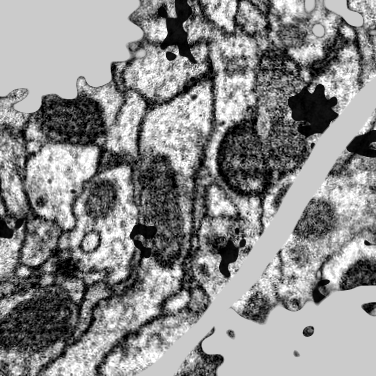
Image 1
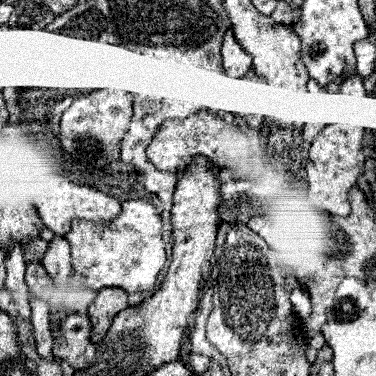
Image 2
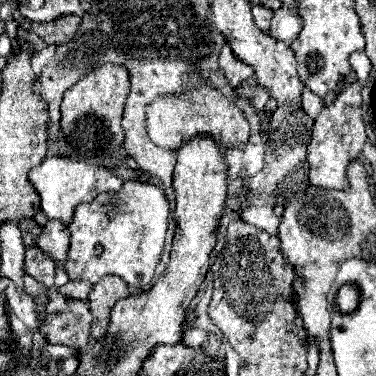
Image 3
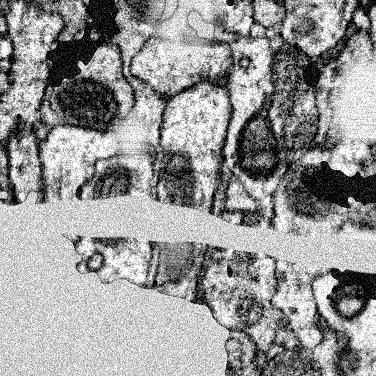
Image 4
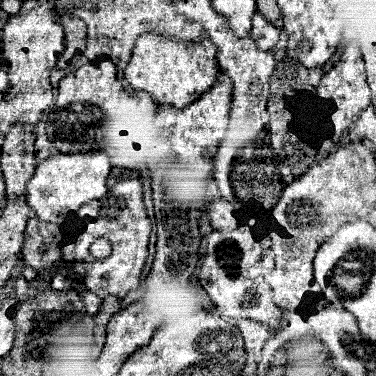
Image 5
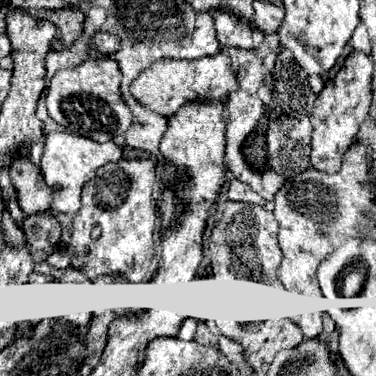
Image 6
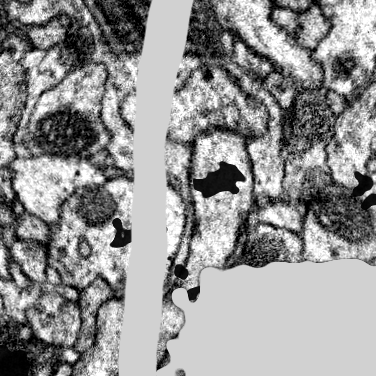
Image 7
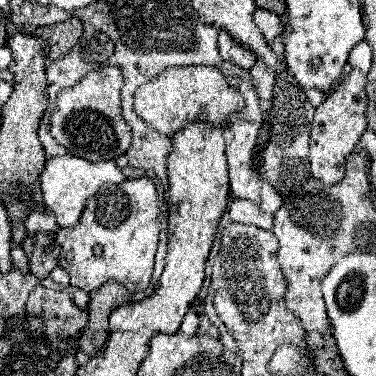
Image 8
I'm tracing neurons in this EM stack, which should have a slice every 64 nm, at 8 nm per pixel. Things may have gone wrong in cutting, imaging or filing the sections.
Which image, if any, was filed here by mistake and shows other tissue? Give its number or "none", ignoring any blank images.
none

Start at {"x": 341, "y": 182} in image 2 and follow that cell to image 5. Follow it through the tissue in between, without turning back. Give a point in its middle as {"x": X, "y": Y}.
{"x": 343, "y": 94}

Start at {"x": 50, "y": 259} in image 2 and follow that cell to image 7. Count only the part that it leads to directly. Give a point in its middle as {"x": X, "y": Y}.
{"x": 32, "y": 229}

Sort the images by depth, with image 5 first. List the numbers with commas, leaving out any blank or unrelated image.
5, 1, 4, 6, 8, 7, 3, 2

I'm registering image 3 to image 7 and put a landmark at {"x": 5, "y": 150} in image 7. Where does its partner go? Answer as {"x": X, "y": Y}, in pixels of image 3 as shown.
{"x": 36, "y": 152}

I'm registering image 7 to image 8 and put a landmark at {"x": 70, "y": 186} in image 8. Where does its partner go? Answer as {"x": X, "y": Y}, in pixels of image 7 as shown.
{"x": 45, "y": 185}

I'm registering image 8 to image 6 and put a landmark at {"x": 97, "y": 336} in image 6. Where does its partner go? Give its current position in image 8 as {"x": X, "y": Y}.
{"x": 97, "y": 326}

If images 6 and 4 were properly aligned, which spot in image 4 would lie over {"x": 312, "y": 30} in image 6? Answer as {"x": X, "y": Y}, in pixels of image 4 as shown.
{"x": 314, "y": 20}

